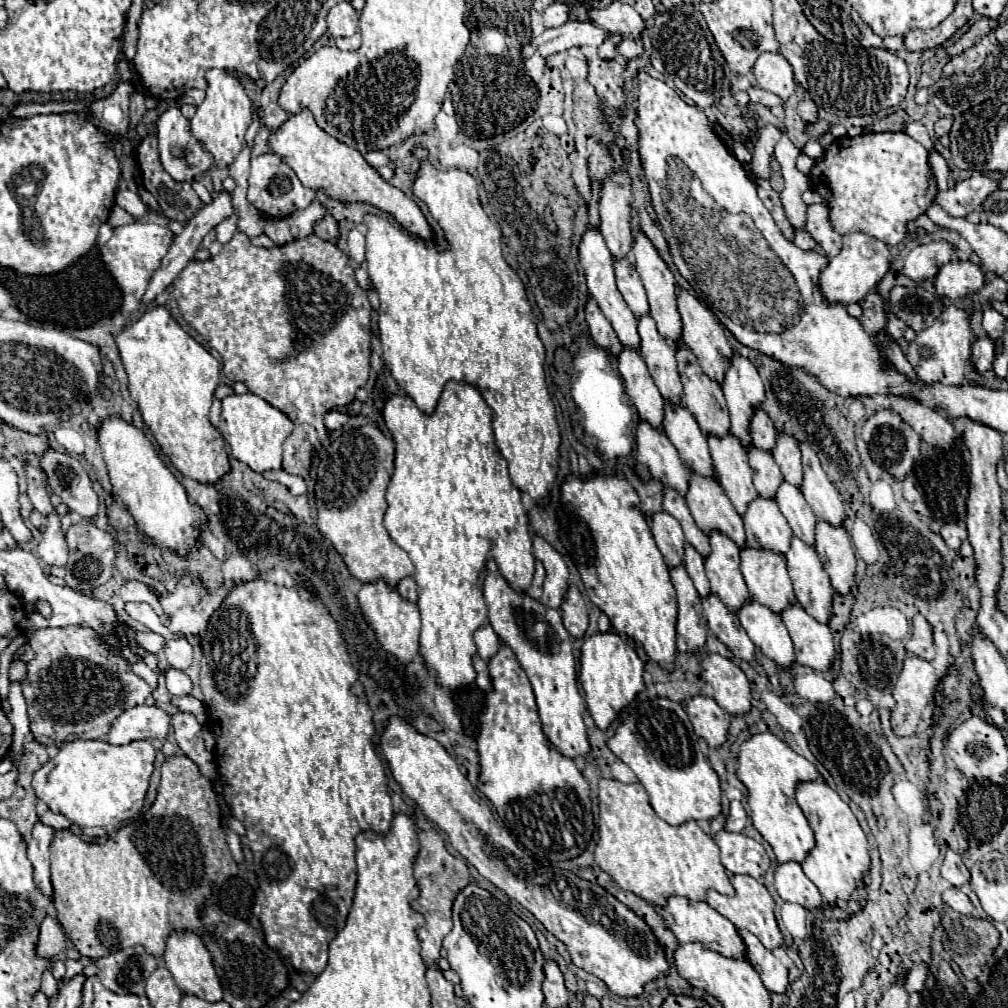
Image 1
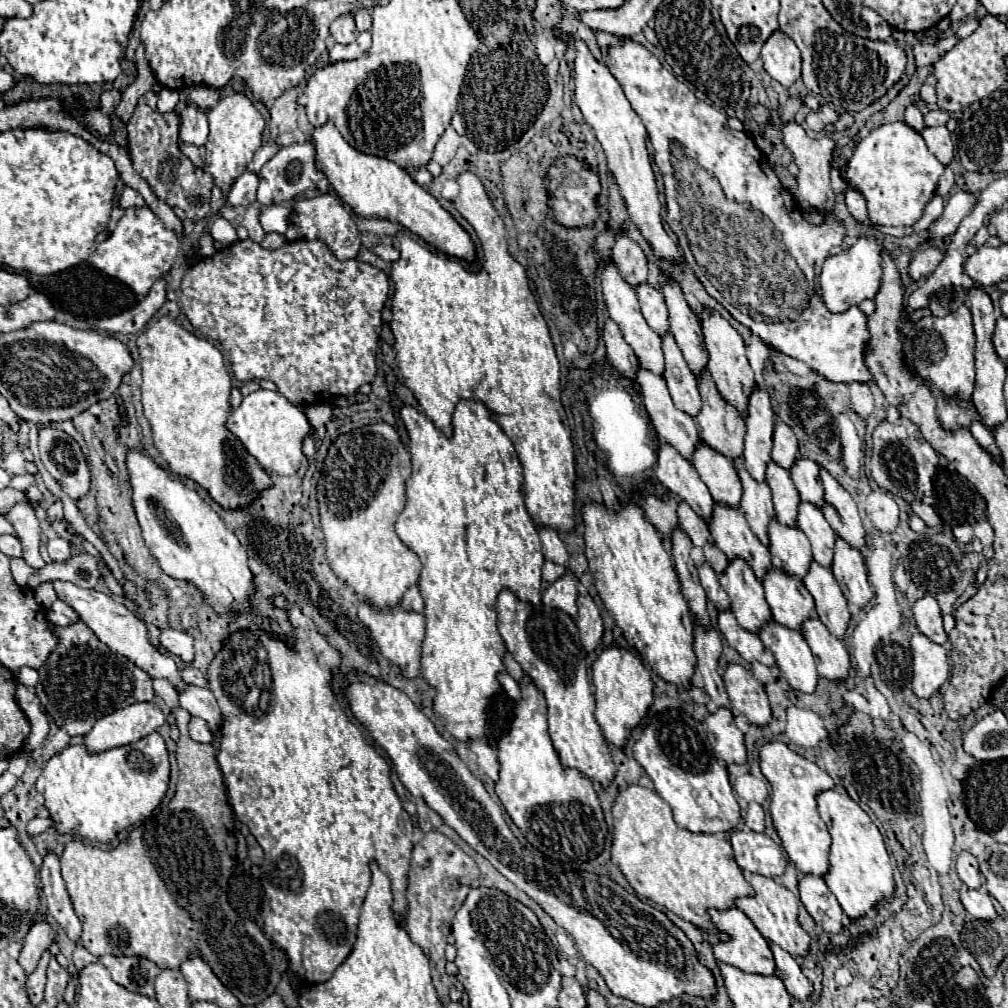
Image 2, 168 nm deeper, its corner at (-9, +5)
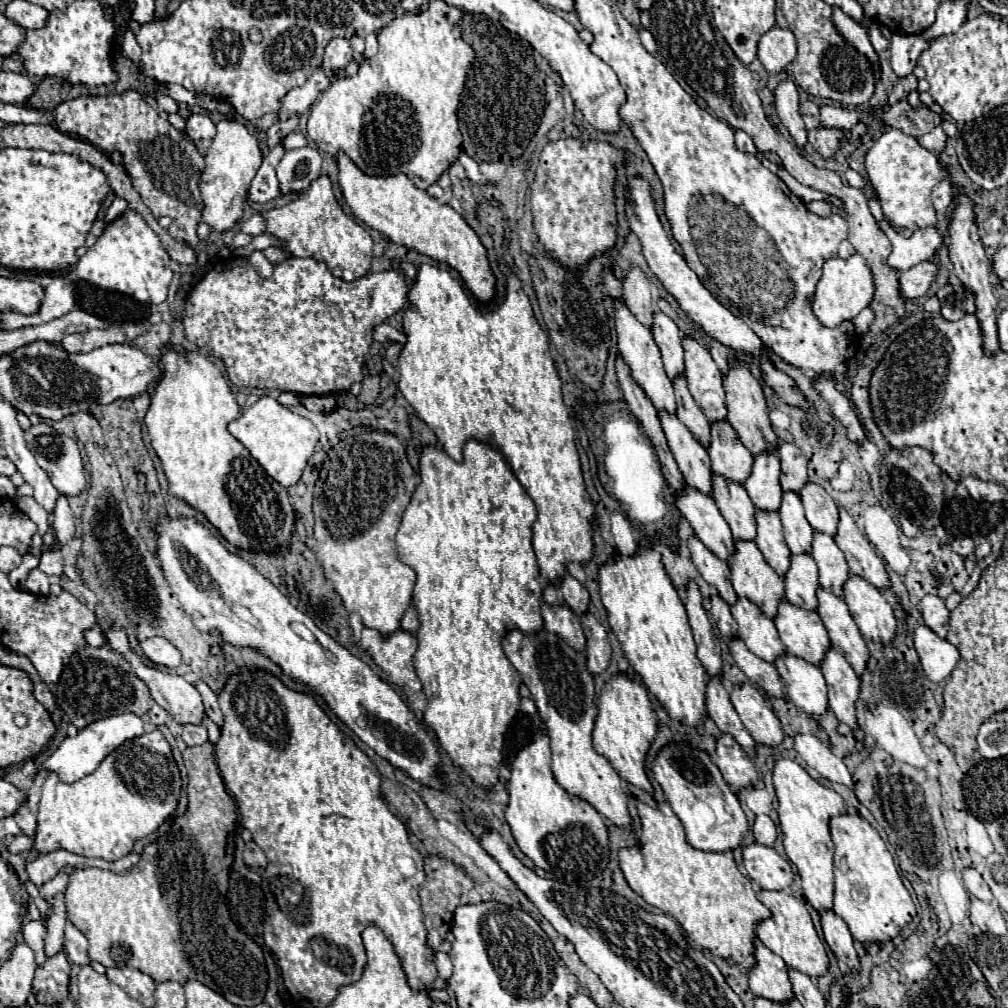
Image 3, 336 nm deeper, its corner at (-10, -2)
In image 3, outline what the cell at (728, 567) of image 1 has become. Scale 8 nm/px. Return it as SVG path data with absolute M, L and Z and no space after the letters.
M739 599L731 607L731 613L739 625L739 639L749 647L749 651L769 663L775 663L777 657L785 655L785 645L777 635L775 623L765 617L757 605L749 599Z

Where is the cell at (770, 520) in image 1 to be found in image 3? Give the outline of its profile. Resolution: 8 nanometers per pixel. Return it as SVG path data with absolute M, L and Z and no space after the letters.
M791 555L791 565L785 575L785 595L795 607L817 611L817 565L811 555Z

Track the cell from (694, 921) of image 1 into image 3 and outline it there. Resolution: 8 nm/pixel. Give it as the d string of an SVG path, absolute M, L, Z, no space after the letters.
M755 941L755 959L757 965L749 971L749 987L753 995L761 995L773 1003L787 1003L793 999L789 967L785 961L769 951L761 941Z

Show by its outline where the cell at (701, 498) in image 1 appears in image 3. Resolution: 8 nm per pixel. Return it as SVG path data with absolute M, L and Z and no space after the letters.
M735 541L735 555L731 557L729 567L731 567L731 583L737 591L737 595L743 599L749 599L751 603L757 603L757 607L761 607L763 615L767 615L769 619L775 619L777 603L781 603L781 599L785 599L785 585L783 585L783 579L767 565L767 561L763 559L757 545L753 541Z

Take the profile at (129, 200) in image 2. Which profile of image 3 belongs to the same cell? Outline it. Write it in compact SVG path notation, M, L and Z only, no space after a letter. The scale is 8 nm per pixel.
M113 199L113 203L109 205L109 209L105 211L105 217L103 217L105 223L111 223L113 219L117 219L125 209L127 209L127 203L123 199Z

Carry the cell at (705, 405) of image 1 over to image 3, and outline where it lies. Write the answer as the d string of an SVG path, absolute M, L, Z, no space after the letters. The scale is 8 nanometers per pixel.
M727 421L711 423L711 445L709 457L713 475L721 475L735 483L745 483L753 467L753 455L743 447L735 429Z

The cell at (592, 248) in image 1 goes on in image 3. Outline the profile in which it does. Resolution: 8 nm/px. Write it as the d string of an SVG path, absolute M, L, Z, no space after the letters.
M613 301L613 307L615 307L617 337L619 337L619 355L621 355L621 359L625 361L625 365L629 367L633 381L645 391L645 395L651 399L651 403L655 405L657 411L669 411L671 415L675 415L673 385L671 385L669 377L665 375L663 361L661 361L661 353L659 353L659 347L657 347L655 341L653 341L651 331L635 319L635 315L625 307L625 303Z

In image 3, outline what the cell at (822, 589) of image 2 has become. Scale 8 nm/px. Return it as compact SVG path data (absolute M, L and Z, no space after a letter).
M825 589L817 591L817 599L819 617L831 637L831 647L851 663L857 675L861 675L867 669L869 649L847 609L847 603Z

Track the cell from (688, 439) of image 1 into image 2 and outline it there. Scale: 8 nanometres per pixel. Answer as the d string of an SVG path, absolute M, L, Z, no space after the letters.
M700 442L694 450L692 466L696 468L698 476L708 486L716 502L726 506L738 506L742 496L742 486L730 458L712 450L706 442Z

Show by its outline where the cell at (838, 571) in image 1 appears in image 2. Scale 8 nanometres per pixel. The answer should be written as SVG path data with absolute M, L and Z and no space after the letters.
M840 538L836 540L832 572L850 604L864 606L870 602L874 592L866 580L864 558L860 550L852 548L846 540L840 540Z

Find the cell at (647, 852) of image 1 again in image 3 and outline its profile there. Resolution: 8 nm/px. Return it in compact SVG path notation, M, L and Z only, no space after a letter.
M637 803L637 811L641 817L641 839L639 847L631 849L621 849L619 851L619 863L621 871L629 883L629 887L641 895L649 905L659 907L663 913L671 915L675 921L681 923L685 929L687 937L693 939L699 947L709 949L713 955L727 959L731 957L737 965L743 969L753 969L755 967L755 929L761 921L769 919L769 909L757 899L755 891L751 889L751 879L745 877L735 861L733 853L707 853L693 849L685 841L685 829L681 821L675 815L663 815L659 809L649 807L645 803Z

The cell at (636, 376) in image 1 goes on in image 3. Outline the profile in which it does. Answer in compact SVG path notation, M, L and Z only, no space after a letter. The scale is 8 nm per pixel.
M663 411L659 413L659 419L667 435L669 449L675 455L687 485L701 491L703 495L711 495L713 473L711 473L711 461L707 451L695 441L693 433L675 415L669 415Z

